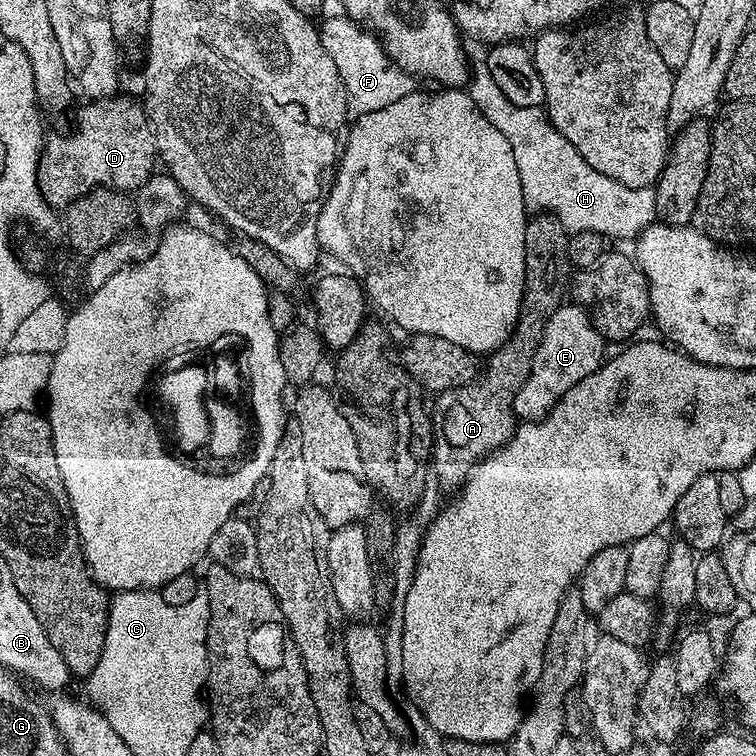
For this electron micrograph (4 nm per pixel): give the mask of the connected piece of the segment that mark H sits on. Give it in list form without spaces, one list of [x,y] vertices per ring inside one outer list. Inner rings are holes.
[[[467,37],[463,41],[464,53],[469,60],[468,93],[483,117],[492,126],[497,127],[510,143],[514,151],[514,162],[517,163],[518,176],[521,179],[522,198],[525,209],[532,214],[556,216],[570,234],[594,232],[606,236],[610,240],[634,240],[657,219],[657,194],[655,187],[632,188],[607,178],[601,171],[594,170],[588,162],[574,149],[566,138],[563,138],[550,122],[547,111],[542,107],[515,106],[506,98],[491,77],[488,64],[489,47],[483,41]]]

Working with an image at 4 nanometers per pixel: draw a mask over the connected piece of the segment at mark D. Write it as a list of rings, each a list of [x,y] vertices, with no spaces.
[[[125,94],[107,96],[104,100],[88,100],[76,112],[76,129],[69,136],[49,135],[40,152],[38,182],[40,192],[48,207],[53,210],[67,209],[80,196],[96,188],[114,188],[117,192],[132,194],[151,178],[158,168],[156,136],[152,133],[152,124],[148,113],[139,99],[131,100]]]

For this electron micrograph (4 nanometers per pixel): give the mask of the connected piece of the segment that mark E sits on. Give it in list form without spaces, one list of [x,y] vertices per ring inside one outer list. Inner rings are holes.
[[[575,302],[561,304],[554,314],[550,314],[550,322],[546,322],[546,330],[542,334],[542,342],[538,342],[530,374],[514,398],[512,408],[517,417],[524,422],[544,419],[573,386],[600,368],[606,359],[604,347],[606,341],[592,324],[588,309],[581,308]]]

